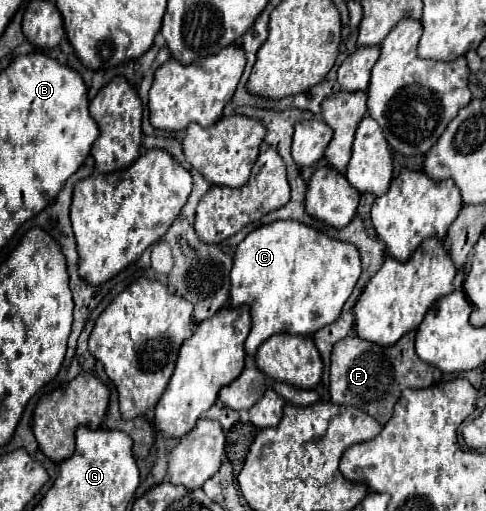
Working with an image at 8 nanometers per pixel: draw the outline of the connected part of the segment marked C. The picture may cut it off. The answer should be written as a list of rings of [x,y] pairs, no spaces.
[[[275,221],[253,229],[237,247],[235,261],[231,269],[231,291],[229,301],[233,307],[247,305],[251,311],[251,335],[245,341],[247,357],[255,357],[259,345],[277,333],[293,335],[313,335],[321,325],[335,321],[349,299],[357,279],[361,275],[361,259],[353,245],[327,237],[325,233],[295,223],[295,221]]]

